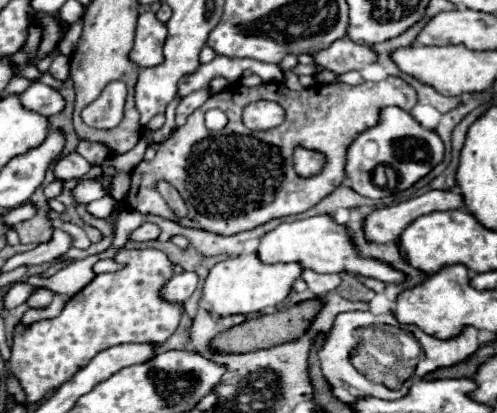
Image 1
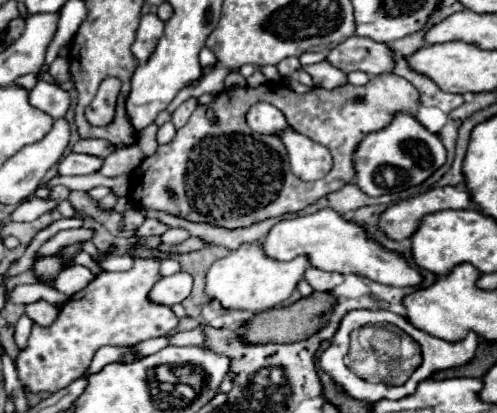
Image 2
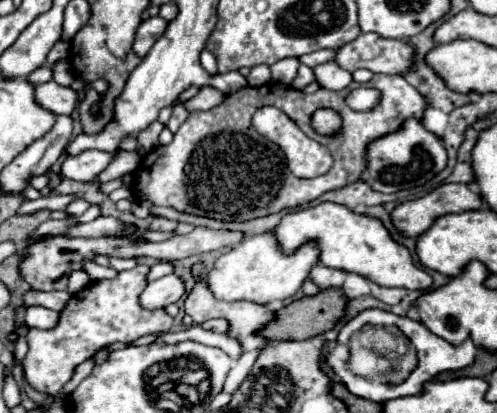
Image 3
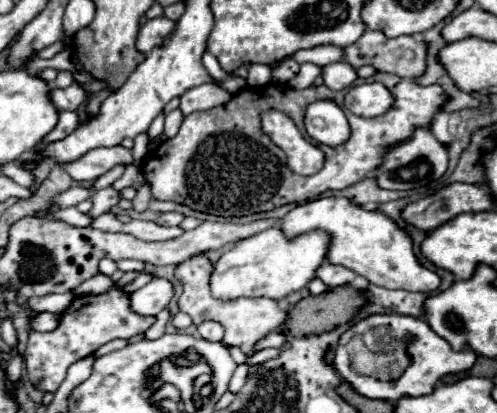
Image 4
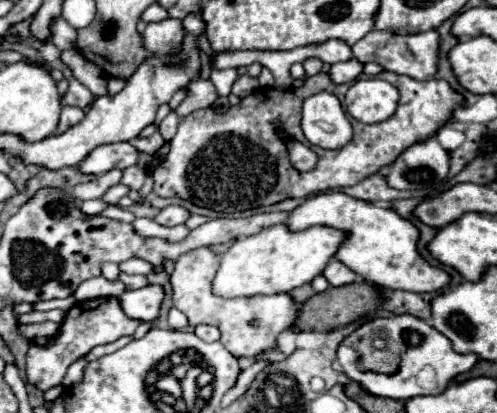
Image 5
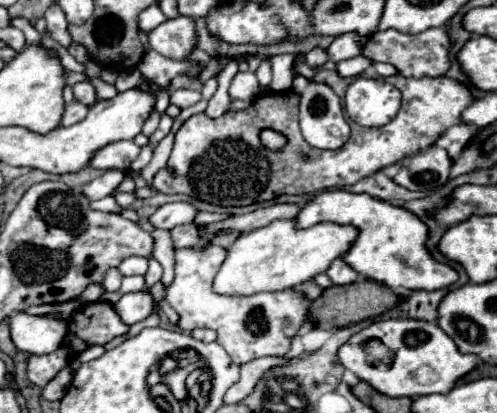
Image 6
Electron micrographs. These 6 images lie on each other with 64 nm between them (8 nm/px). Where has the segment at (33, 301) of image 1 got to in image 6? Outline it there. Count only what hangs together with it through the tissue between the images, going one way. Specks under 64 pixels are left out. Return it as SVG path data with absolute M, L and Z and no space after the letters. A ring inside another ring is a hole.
M18 312L10 320L10 336L18 350L34 356L44 356L64 344L68 336L68 322Z

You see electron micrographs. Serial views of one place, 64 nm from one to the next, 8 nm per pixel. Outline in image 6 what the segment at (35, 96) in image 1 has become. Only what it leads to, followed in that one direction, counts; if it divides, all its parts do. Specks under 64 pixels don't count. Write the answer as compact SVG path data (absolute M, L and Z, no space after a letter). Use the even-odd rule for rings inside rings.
M90 82L74 84L74 96L76 96L78 102L92 106L92 104L96 102L96 88L94 88Z

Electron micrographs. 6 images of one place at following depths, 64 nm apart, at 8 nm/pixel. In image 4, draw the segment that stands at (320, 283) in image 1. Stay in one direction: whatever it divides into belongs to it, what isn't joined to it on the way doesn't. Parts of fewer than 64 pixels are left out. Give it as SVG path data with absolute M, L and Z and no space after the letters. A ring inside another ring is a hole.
M324 262L316 276L326 284L326 286L344 286L344 284L350 284L356 274L344 266L338 266L338 264L330 264L330 262Z

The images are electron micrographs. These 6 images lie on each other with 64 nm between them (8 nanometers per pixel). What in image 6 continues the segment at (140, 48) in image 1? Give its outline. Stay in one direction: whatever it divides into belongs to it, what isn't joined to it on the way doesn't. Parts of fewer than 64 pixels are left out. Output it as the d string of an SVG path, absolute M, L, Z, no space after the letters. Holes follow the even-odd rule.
M178 16L166 20L148 34L150 48L170 60L188 60L192 50L198 46L196 22L190 16Z

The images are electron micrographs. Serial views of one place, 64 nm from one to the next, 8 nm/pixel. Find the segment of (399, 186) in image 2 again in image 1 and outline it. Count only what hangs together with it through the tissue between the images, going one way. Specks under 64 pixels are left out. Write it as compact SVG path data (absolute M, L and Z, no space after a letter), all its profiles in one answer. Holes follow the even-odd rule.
M384 108L380 124L362 132L348 148L346 180L344 184L354 188L366 198L384 198L422 180L444 158L444 144L436 132L420 126L408 112L400 108Z

